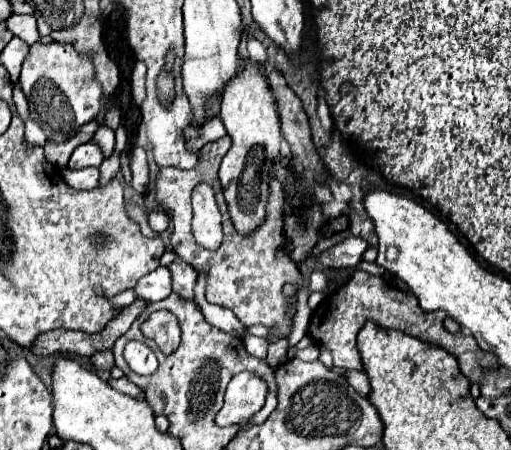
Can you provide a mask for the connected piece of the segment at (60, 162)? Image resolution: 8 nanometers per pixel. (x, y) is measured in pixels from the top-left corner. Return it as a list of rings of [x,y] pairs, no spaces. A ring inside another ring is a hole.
[[[90,121],[88,125],[79,129],[74,137],[70,137],[66,143],[46,143],[44,145],[46,159],[59,169],[65,168],[74,149],[90,139],[90,133],[86,127],[100,127],[100,125],[98,125],[98,121]]]

